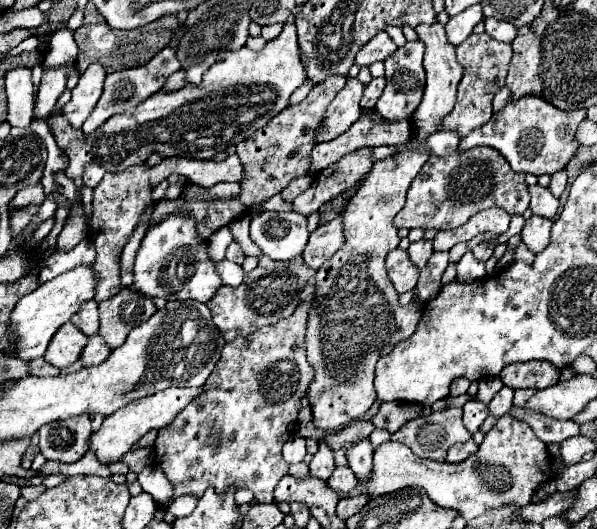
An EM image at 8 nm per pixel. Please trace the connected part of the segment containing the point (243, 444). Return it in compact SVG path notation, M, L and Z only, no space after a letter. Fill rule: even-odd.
M308 284L302 292L296 312L272 326L256 330L252 336L236 338L222 350L222 358L208 376L208 384L202 386L202 394L196 396L168 428L162 428L156 438L156 462L174 484L174 496L194 494L202 496L208 486L218 494L224 494L230 486L248 488L262 504L274 502L274 488L282 476L288 474L288 464L282 458L282 446L296 424L300 412L300 400L306 396L308 384L314 378L314 368L306 360L304 332L308 322L308 310L314 300L314 284Z

